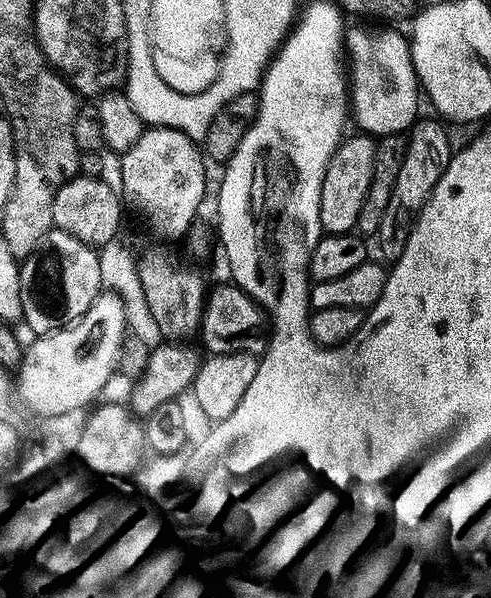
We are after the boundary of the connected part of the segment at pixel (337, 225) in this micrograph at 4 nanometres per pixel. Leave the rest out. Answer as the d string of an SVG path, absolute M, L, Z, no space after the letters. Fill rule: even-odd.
M369 134L347 135L332 154L320 190L320 222L323 233L354 232L366 195L372 192L372 166L376 166L378 140Z

